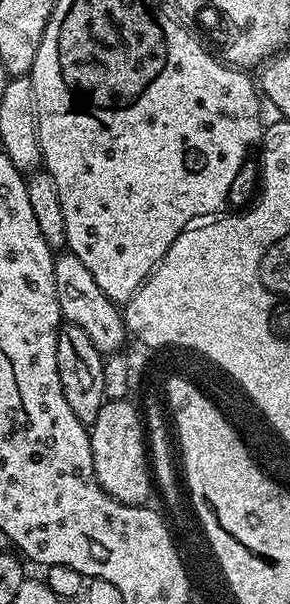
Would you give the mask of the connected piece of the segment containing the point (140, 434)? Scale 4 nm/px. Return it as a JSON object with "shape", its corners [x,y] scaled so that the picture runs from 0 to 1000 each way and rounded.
{"shape":[[[448,662],[366,664],[345,675],[345,689],[331,689],[324,704],[307,707],[310,740],[317,742],[317,768],[331,781],[331,795],[352,803],[352,811],[372,815],[407,831],[445,838],[483,838],[514,833],[517,805],[524,811],[524,773],[510,763],[510,719],[497,710],[497,692],[483,679],[459,672]]]}

